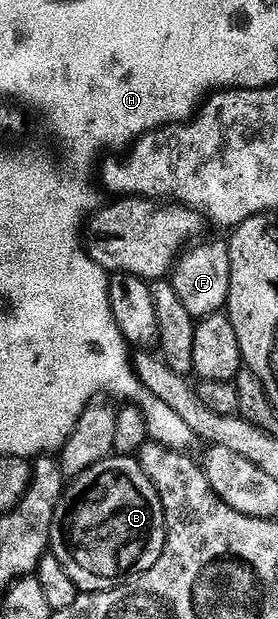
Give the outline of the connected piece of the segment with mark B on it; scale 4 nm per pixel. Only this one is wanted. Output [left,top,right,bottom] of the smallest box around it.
[48,455,168,595]

